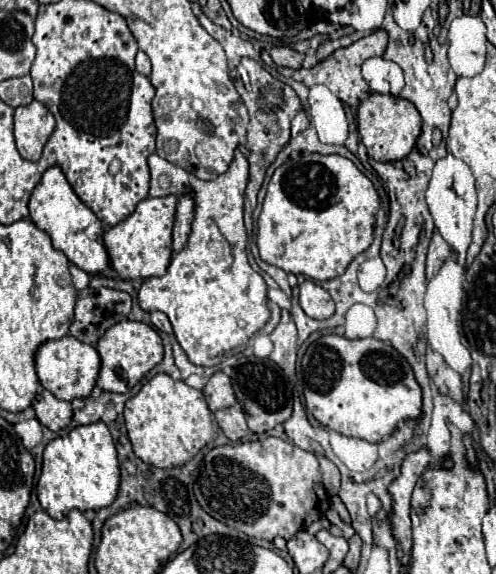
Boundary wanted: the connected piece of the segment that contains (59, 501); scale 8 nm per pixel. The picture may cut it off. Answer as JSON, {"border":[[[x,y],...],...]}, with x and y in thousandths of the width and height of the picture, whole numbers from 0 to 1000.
{"border":[[[183,737],[143,747],[131,761],[115,761],[91,779],[75,866],[107,904],[127,904],[143,887],[196,890],[224,880],[236,866],[240,838],[240,803],[220,744],[212,737]]]}

